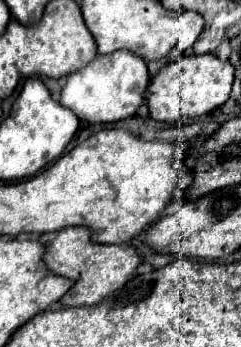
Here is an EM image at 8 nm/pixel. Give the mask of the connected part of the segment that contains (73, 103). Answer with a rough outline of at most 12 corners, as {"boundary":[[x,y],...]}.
{"boundary":[[128,50],[70,74],[60,104],[90,124],[132,118],[150,84]]}

